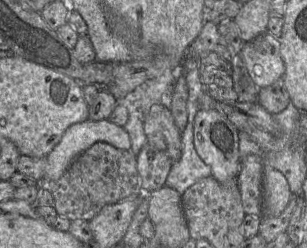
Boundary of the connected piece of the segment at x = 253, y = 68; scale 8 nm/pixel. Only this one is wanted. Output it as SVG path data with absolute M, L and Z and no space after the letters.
M268 31L245 42L241 57L257 89L271 85L282 78L285 64L280 55L281 43Z

